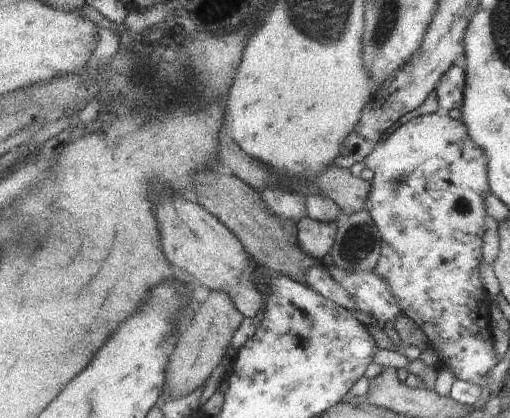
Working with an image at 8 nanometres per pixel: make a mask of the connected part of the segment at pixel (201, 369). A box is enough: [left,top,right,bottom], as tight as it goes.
[163,291,245,400]

